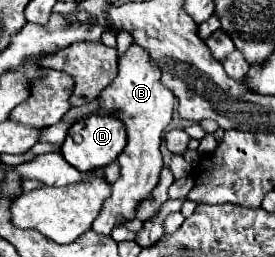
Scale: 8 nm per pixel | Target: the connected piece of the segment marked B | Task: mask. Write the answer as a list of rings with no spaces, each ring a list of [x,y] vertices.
[[[130,44],[128,50],[118,60],[118,76],[112,80],[108,88],[104,88],[98,96],[98,110],[94,114],[110,114],[116,112],[118,120],[124,124],[128,134],[128,144],[120,154],[122,174],[112,186],[112,196],[106,200],[100,216],[94,220],[92,230],[100,232],[100,236],[110,236],[110,232],[124,222],[134,218],[136,206],[150,196],[150,192],[158,186],[160,170],[162,170],[162,130],[170,124],[174,94],[160,82],[160,68],[152,66],[150,54],[142,50],[138,44]]]

